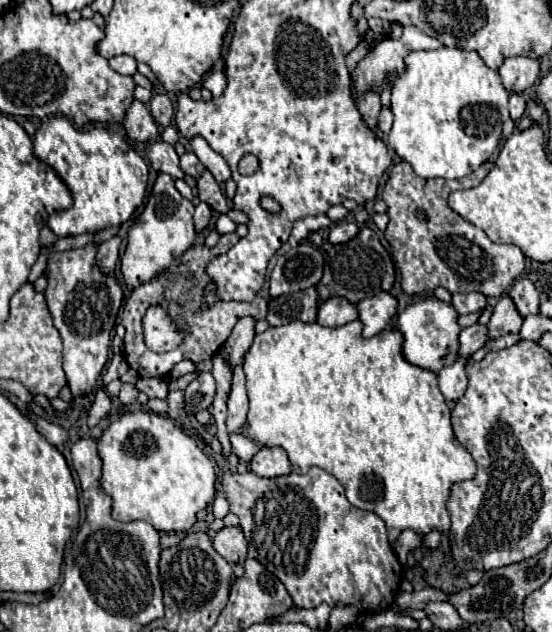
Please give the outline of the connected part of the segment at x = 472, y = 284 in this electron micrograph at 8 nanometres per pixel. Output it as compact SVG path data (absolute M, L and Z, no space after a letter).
M407 161L391 167L383 189L389 225L385 239L393 247L393 257L401 271L401 287L407 295L423 295L439 285L449 293L483 293L485 297L501 297L525 269L525 255L515 245L497 245L481 229L461 219L447 205L447 197L465 187L477 187L491 171L493 163L483 163L477 171L463 179L423 179Z

